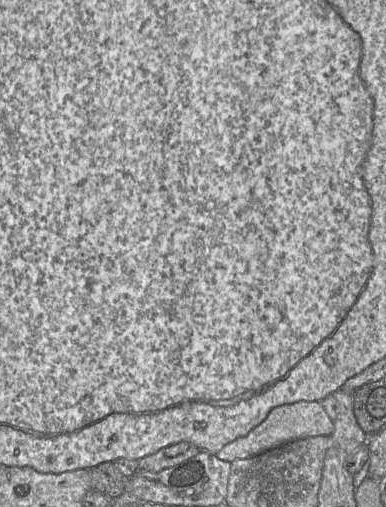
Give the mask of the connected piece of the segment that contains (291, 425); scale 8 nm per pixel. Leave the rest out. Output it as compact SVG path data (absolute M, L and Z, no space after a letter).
M300 401L273 408L266 419L246 436L225 445L215 456L227 462L250 458L286 443L315 436L330 436L334 427L319 401Z

